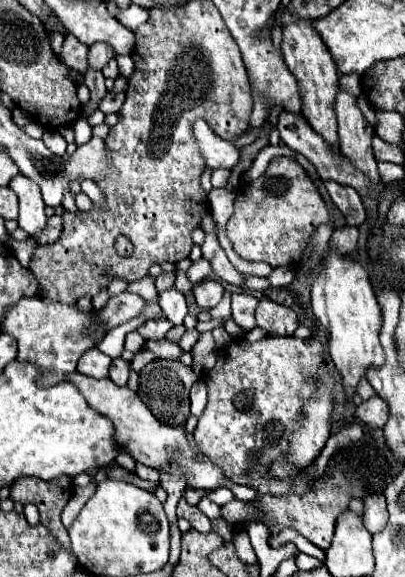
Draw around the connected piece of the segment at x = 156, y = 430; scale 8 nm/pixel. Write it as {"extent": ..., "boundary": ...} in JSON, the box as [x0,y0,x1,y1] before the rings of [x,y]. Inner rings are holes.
{"extent":[65,371,225,489],"boundary":[[[77,371],[69,373],[65,381],[73,383],[81,391],[87,405],[93,407],[93,411],[111,419],[111,423],[115,427],[113,437],[117,439],[121,449],[125,449],[129,455],[133,455],[135,461],[139,461],[147,467],[153,467],[153,469],[159,469],[161,465],[173,465],[175,463],[175,465],[183,467],[183,473],[187,477],[187,487],[193,487],[193,489],[215,489],[215,487],[219,487],[221,479],[225,477],[225,475],[221,475],[219,467],[213,467],[213,463],[209,459],[199,461],[187,445],[185,429],[159,423],[151,415],[151,411],[141,403],[137,393],[129,391],[127,387],[117,387],[111,379],[93,379],[93,377],[81,375]],[[167,449],[171,449],[171,455]]]}

